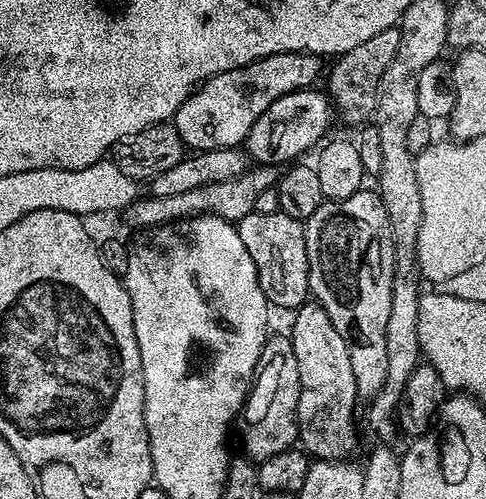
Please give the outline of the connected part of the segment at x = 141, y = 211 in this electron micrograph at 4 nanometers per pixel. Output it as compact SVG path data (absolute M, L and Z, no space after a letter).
M262 164L259 168L247 167L244 174L224 182L212 182L193 190L186 190L181 194L155 196L147 194L139 196L124 209L121 209L123 224L128 228L149 230L161 227L163 224L175 223L181 219L192 216L207 215L218 216L221 220L237 222L254 211L256 197L264 190L275 187L280 175L279 169L274 169L270 164Z

